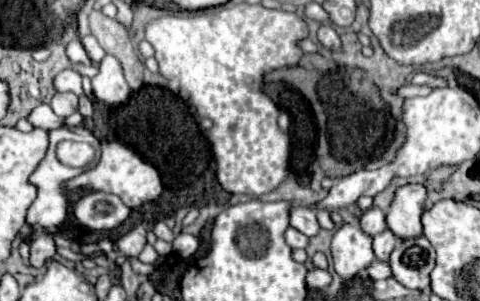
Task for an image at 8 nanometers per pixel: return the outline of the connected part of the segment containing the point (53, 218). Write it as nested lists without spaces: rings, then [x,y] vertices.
[[[59,127],[59,129],[49,131],[49,149],[47,149],[45,157],[41,159],[41,163],[37,165],[37,169],[29,177],[29,183],[35,185],[35,189],[37,189],[37,199],[29,207],[27,223],[31,227],[35,227],[35,229],[53,231],[53,229],[57,229],[67,219],[69,199],[67,199],[67,187],[65,185],[71,179],[75,179],[75,175],[63,175],[63,163],[59,163],[59,159],[55,159],[55,143],[59,143],[59,139],[67,139],[67,135],[71,135],[71,131],[67,127]]]

